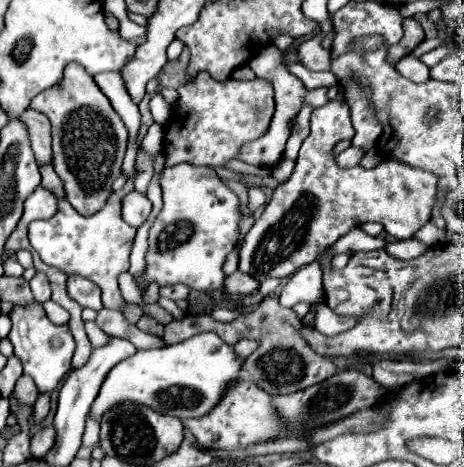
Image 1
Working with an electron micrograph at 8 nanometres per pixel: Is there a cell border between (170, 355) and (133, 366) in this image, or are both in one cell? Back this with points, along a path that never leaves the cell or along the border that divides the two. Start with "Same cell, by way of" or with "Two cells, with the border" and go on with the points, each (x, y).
Same cell, by way of (152, 365)

